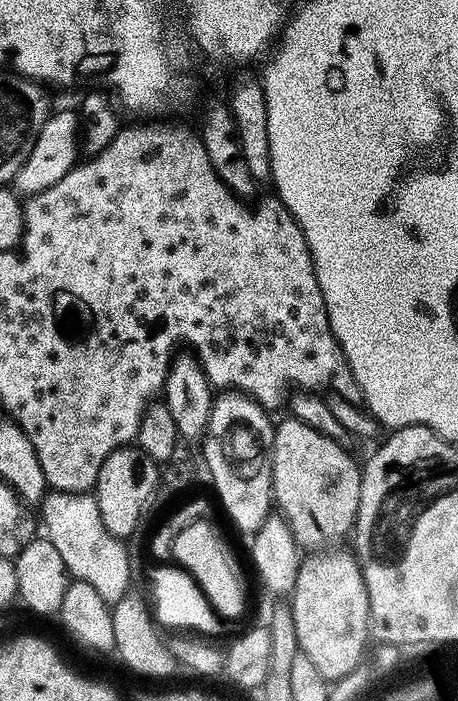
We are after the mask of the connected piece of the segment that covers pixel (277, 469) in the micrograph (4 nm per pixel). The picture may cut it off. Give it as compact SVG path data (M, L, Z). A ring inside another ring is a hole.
M295 418L287 419L281 424L277 423L272 434L272 498L279 515L283 516L300 546L324 544L335 536L346 535L347 532L349 535L358 514L361 465L352 461L351 454L347 452L349 449L337 440L332 440L306 422Z

